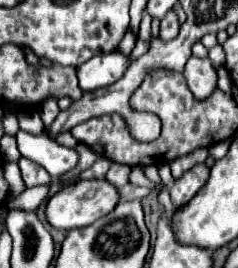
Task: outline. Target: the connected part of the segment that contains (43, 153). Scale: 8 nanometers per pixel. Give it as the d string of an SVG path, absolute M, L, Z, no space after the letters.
M18 131L16 141L22 157L42 165L54 179L76 165L76 151L58 145L46 135L30 135L26 131Z

